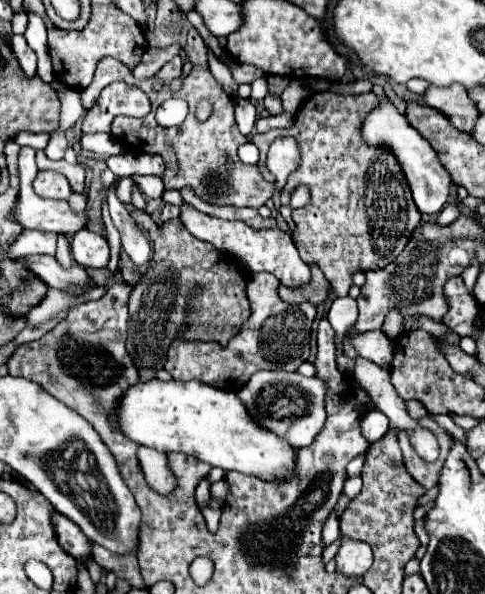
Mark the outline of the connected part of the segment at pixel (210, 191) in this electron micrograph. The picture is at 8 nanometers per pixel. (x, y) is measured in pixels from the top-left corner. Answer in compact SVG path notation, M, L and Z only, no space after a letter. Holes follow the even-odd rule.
M176 55L172 61L168 61L160 71L158 71L158 79L164 79L164 89L160 93L152 91L152 81L136 81L132 71L122 65L118 59L114 57L104 57L94 73L92 83L84 89L84 95L80 95L82 107L90 109L100 91L114 83L114 81L124 81L124 83L132 83L148 95L150 103L152 103L152 111L148 115L148 119L130 119L130 117L116 117L112 123L112 137L120 137L120 141L124 141L128 147L132 147L138 153L148 153L148 155L162 155L164 157L164 173L162 173L162 181L164 181L164 189L184 189L190 187L200 199L212 203L212 205L232 205L232 207L262 207L268 199L272 199L272 195L276 191L282 191L284 185L278 183L268 183L258 165L246 165L238 159L236 149L242 143L248 143L248 139L238 131L238 125L234 121L234 99L232 95L228 95L222 85L212 77L212 73L200 65L194 65L194 69L190 71L190 75L186 75L182 79L182 87L176 91L170 89L170 81L174 77L182 77L182 57ZM170 97L180 97L190 105L190 113L186 117L186 121L180 127L162 127L156 123L154 115L156 109L162 101L170 99ZM200 99L210 99L214 105L214 115L200 123L194 119L192 111L196 107L196 103Z

